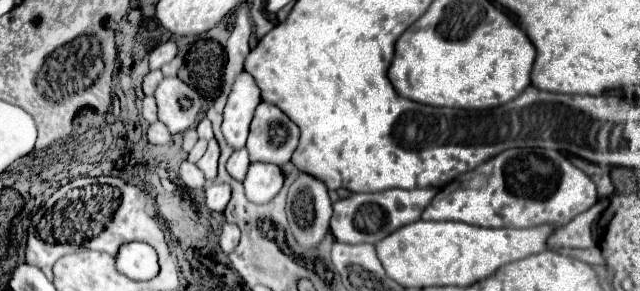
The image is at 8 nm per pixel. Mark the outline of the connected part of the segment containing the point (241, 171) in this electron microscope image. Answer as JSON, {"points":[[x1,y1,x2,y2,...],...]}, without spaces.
{"points":[[246,149,234,151,234,153,232,153,232,157,230,157,230,159,228,159,228,163,226,163,228,173,230,173,236,181,240,181,240,183,246,179,248,167,250,167,250,161,248,161,248,151,246,151]]}

